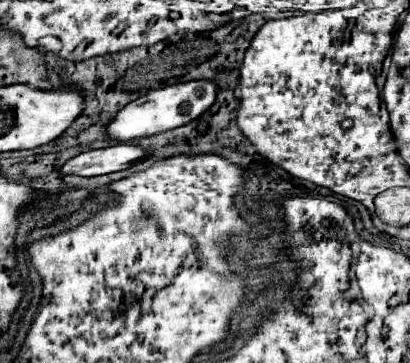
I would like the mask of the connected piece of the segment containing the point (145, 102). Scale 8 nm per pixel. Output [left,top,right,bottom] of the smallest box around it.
[105,80,217,142]

